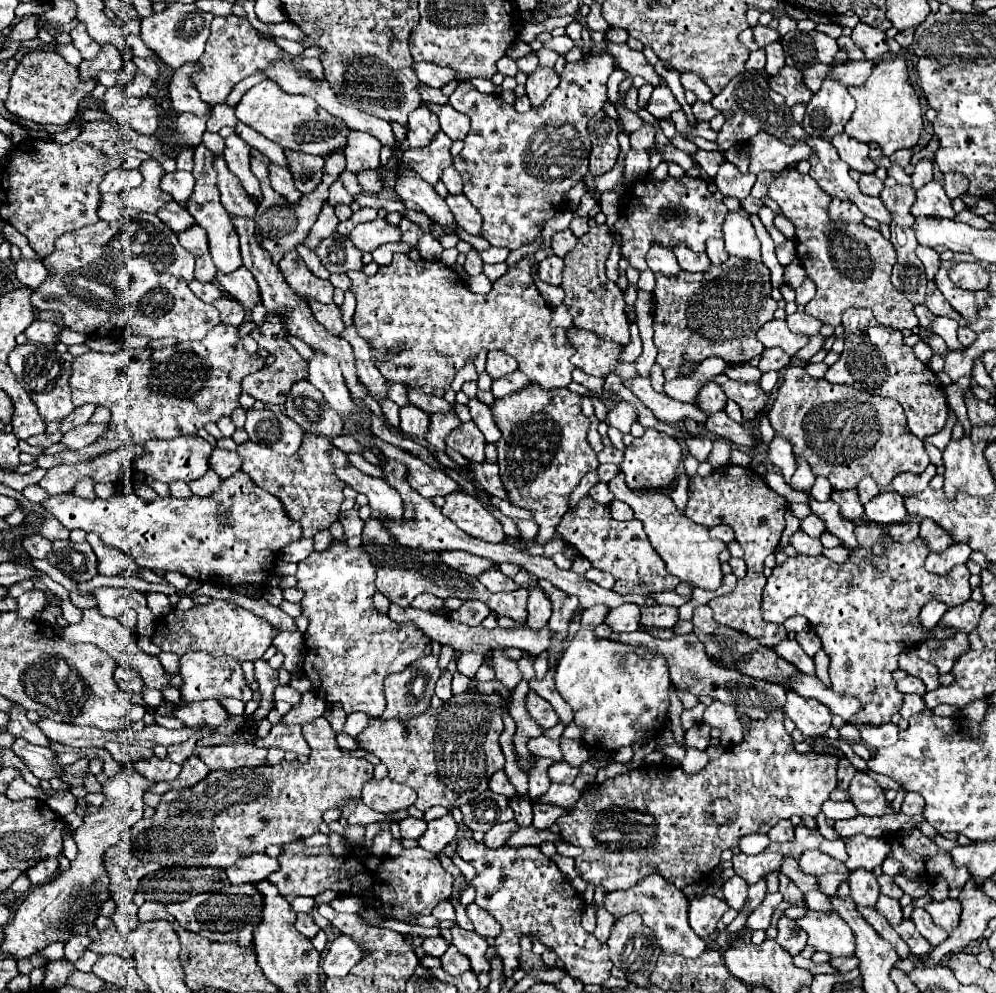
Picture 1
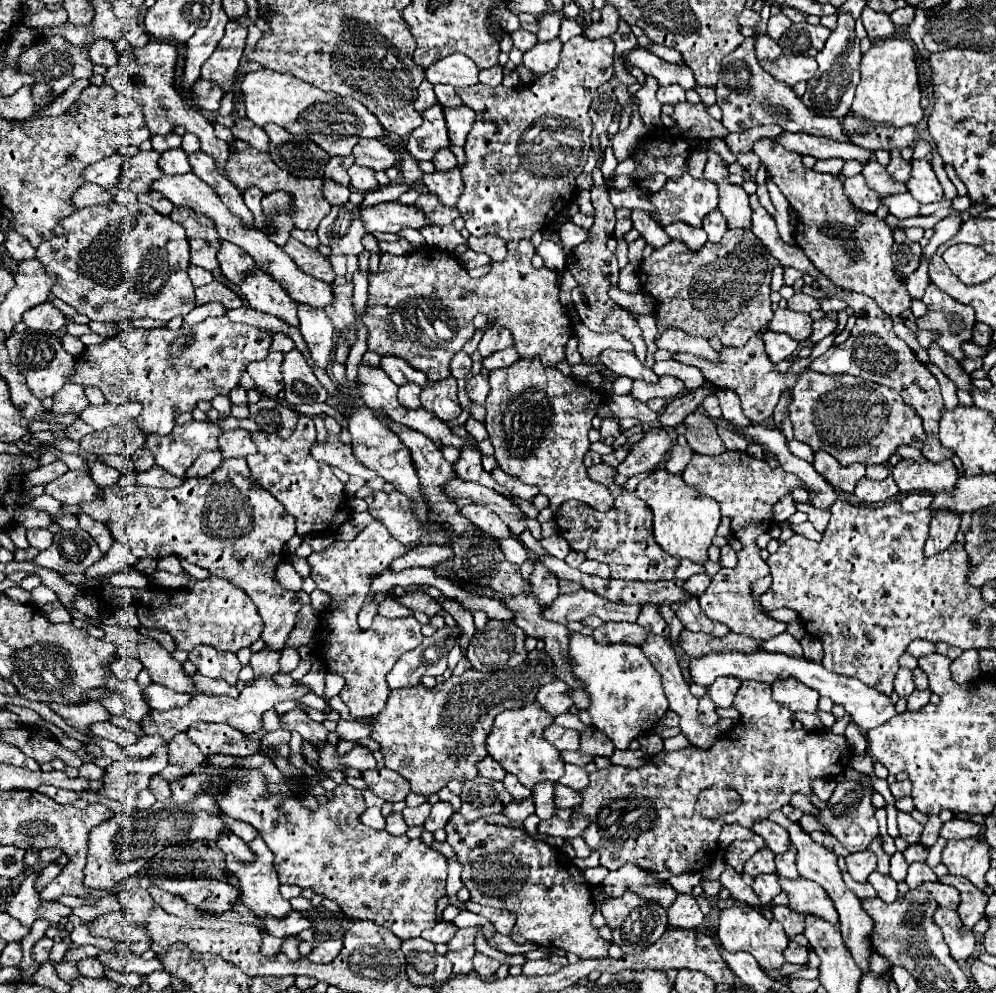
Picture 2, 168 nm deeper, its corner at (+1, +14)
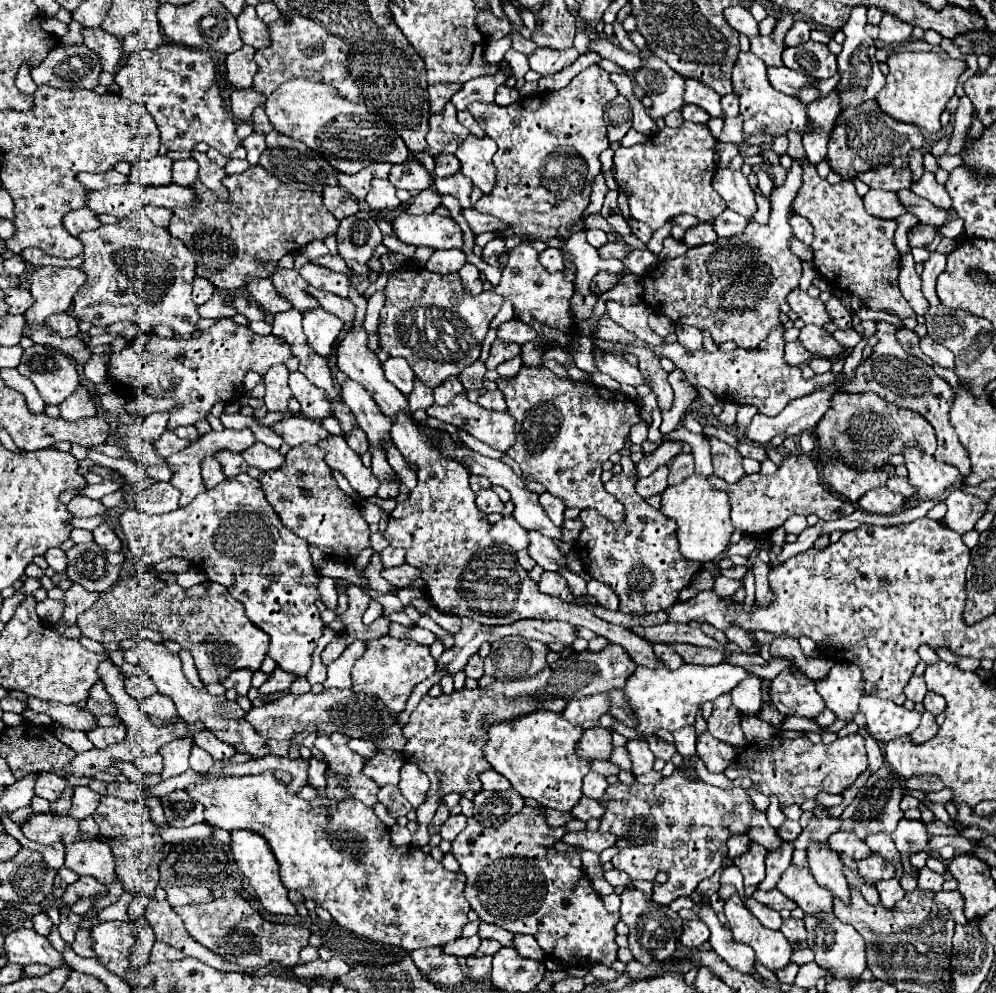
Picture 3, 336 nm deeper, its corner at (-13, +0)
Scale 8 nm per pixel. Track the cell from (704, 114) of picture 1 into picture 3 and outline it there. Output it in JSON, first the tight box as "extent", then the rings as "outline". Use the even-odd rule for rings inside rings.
{"extent":[722,94,738,118],"outline":[[[728,94],[722,98],[722,112],[724,112],[724,118],[738,116],[738,100],[734,98],[734,94]]]}

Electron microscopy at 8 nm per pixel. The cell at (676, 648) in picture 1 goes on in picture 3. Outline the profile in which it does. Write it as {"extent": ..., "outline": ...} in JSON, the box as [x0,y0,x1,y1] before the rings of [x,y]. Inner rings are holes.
{"extent":[402,644,636,846],"outline":[[[608,644],[600,652],[580,652],[572,654],[568,658],[560,658],[554,664],[548,664],[540,674],[516,680],[516,682],[494,682],[488,688],[462,688],[454,690],[450,696],[442,694],[438,698],[424,696],[416,710],[410,716],[408,726],[402,728],[402,734],[406,736],[404,744],[404,760],[412,762],[430,778],[430,790],[426,792],[426,800],[416,808],[418,814],[418,832],[412,838],[414,846],[426,846],[428,836],[428,822],[432,822],[432,816],[436,812],[436,806],[440,800],[450,794],[464,794],[466,790],[480,792],[482,782],[478,778],[480,772],[492,768],[490,762],[484,756],[484,746],[488,742],[488,726],[494,722],[510,722],[520,716],[526,716],[534,710],[550,710],[550,712],[562,712],[564,706],[582,696],[608,692],[612,688],[624,686],[624,678],[632,674],[636,668],[636,662],[630,658],[630,654],[618,646]]]}

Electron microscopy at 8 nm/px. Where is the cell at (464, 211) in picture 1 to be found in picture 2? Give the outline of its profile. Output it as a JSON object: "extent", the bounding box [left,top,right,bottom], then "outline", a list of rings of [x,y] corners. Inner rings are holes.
{"extent":[422,168,464,206],"outline":[[[452,168],[450,172],[438,172],[436,170],[432,174],[424,174],[422,182],[428,188],[428,192],[436,194],[446,206],[454,206],[458,202],[458,196],[464,190],[458,168]]]}

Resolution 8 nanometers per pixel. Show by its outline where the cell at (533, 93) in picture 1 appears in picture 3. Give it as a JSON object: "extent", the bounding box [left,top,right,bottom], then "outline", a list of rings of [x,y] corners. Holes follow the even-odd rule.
{"extent":[528,48,580,76],"outline":[[[538,48],[532,56],[528,56],[528,60],[530,60],[530,70],[538,72],[540,76],[550,76],[576,62],[578,56],[580,54],[576,48],[568,48],[568,50]]]}

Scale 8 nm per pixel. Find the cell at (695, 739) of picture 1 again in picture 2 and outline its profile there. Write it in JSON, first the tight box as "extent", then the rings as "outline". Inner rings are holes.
{"extent":[698,692,720,726],"outline":[[[708,692],[700,698],[700,706],[698,706],[698,720],[700,720],[700,724],[706,724],[706,726],[714,726],[714,724],[720,720],[720,716],[716,714],[716,704],[710,700]]]}

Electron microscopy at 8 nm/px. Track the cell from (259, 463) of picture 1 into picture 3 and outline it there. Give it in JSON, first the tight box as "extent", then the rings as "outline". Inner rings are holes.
{"extent":[260,444,370,560],"outline":[[[300,444],[290,448],[284,464],[278,470],[262,474],[260,482],[268,504],[276,510],[280,520],[326,556],[354,560],[362,548],[370,546],[368,522],[362,518],[358,502],[338,488],[320,446]]]}

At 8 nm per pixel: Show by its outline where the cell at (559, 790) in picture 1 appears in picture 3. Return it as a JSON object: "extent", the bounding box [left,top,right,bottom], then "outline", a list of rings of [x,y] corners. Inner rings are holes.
{"extent":[582,772,608,800],"outline":[[[588,772],[588,774],[584,776],[584,786],[582,786],[584,796],[598,800],[598,798],[602,798],[602,794],[604,794],[606,788],[608,788],[608,782],[606,782],[604,776],[600,776],[600,774],[596,774],[596,772]]]}

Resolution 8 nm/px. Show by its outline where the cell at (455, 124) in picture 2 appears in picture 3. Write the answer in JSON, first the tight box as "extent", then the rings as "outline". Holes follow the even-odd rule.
{"extent":[456,134,496,194],"outline":[[[470,134],[456,150],[456,158],[462,164],[462,174],[468,176],[484,194],[494,186],[494,152],[496,142],[490,136],[478,138],[474,134]]]}

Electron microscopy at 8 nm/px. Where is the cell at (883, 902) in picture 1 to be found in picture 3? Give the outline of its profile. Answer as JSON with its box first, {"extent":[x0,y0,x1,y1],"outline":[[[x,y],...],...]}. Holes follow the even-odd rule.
{"extent":[876,878,906,908],"outline":[[[896,878],[878,882],[878,884],[876,884],[876,890],[878,890],[880,900],[882,900],[882,904],[884,904],[886,908],[894,908],[896,902],[900,902],[900,900],[904,898],[904,894],[906,894]]]}

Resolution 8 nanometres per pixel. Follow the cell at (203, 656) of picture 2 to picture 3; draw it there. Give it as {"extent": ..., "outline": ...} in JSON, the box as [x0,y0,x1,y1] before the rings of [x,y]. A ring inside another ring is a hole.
{"extent":[220,670,252,696],"outline":[[[234,670],[228,678],[220,680],[220,684],[226,688],[234,688],[238,692],[238,696],[246,696],[250,690],[250,680],[252,680],[250,670]]]}

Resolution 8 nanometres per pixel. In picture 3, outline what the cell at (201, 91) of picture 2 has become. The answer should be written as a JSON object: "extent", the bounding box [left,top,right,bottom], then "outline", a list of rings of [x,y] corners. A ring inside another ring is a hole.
{"extent":[230,88,264,122],"outline":[[[254,88],[246,90],[234,90],[230,94],[230,104],[232,104],[232,114],[238,122],[244,122],[250,118],[252,110],[264,102],[264,96],[260,96]]]}

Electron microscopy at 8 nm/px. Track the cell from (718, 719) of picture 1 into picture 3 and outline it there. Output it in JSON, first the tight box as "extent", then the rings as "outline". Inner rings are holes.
{"extent":[732,676,762,716],"outline":[[[756,676],[746,678],[744,682],[740,682],[732,692],[732,704],[736,706],[736,710],[740,714],[748,714],[754,716],[758,714],[760,706],[762,706],[762,688],[760,688],[760,680]]]}

